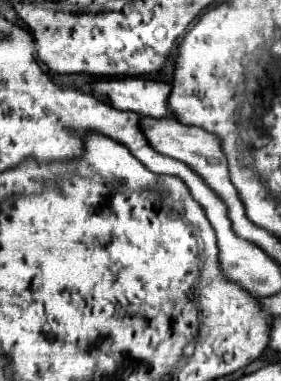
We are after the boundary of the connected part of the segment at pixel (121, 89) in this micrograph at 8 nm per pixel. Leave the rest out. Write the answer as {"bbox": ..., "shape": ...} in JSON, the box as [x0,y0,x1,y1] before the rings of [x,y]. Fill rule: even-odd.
{"bbox":[92,78,174,118],"shape":[[[124,78],[124,80],[102,80],[92,84],[92,92],[118,110],[138,112],[150,118],[174,116],[166,98],[170,98],[170,84],[154,82],[144,78]]]}

